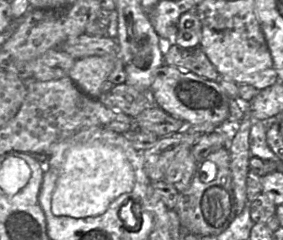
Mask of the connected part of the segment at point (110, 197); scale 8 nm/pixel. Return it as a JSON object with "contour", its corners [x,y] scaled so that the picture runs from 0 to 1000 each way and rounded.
{"contour":[[[307,583],[233,629],[201,779],[184,813],[180,879],[198,900],[343,908],[339,900],[385,875],[389,846],[428,808],[459,813],[477,850],[512,829],[512,763],[505,700],[491,700],[484,721],[481,696],[466,696],[431,621],[360,583]]]}

